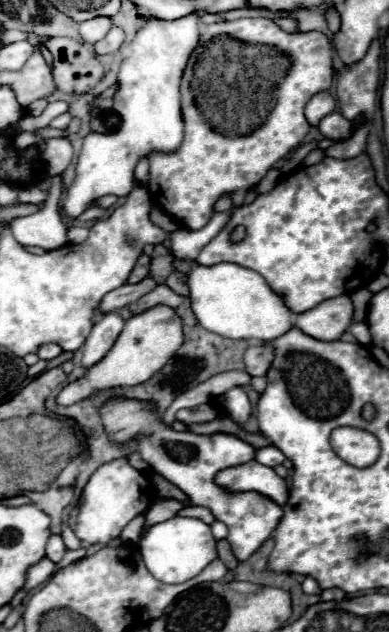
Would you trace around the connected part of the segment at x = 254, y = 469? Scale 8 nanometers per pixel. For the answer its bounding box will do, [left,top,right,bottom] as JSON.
[222,461,290,505]

